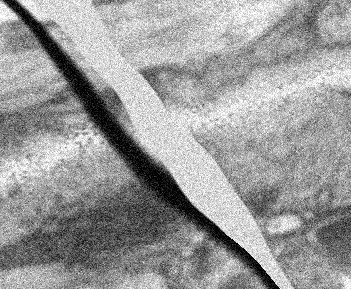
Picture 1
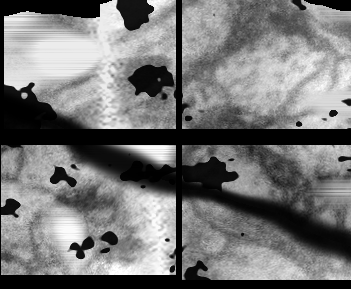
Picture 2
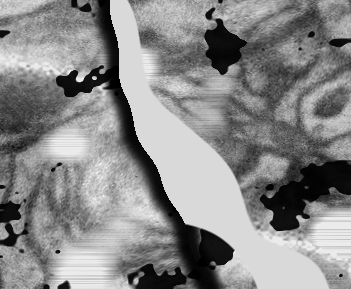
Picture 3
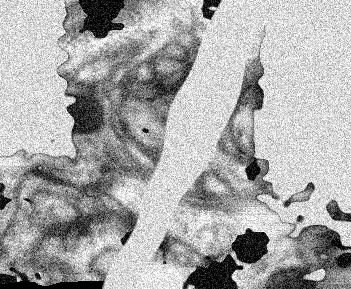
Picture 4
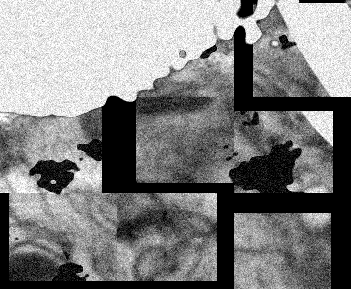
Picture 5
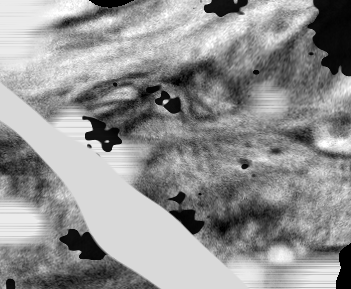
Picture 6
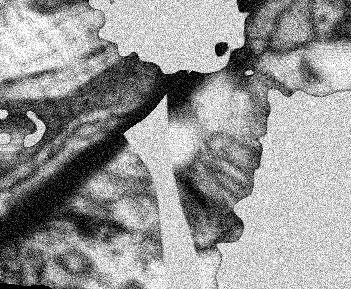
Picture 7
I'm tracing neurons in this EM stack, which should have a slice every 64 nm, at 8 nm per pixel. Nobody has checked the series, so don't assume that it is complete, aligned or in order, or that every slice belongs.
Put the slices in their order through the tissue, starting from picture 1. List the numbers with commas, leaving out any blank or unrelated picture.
1, 6, 3, 5, 4, 7, 2

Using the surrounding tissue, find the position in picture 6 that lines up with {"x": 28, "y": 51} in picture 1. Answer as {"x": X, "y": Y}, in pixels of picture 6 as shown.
{"x": 71, "y": 50}

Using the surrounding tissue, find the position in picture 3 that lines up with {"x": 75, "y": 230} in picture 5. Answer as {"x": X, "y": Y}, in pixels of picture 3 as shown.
{"x": 12, "y": 269}

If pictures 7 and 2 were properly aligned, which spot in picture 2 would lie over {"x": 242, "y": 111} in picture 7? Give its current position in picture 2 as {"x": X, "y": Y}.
{"x": 247, "y": 180}

